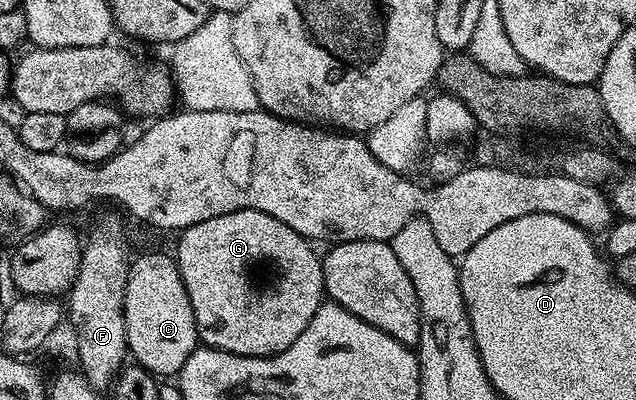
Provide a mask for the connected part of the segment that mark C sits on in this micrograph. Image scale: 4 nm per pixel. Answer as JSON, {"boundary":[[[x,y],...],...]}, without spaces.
{"boundary":[[[143,253],[131,261],[125,287],[125,335],[134,364],[167,379],[178,374],[179,368],[200,344],[193,319],[193,307],[185,291],[174,256],[163,253]]]}

